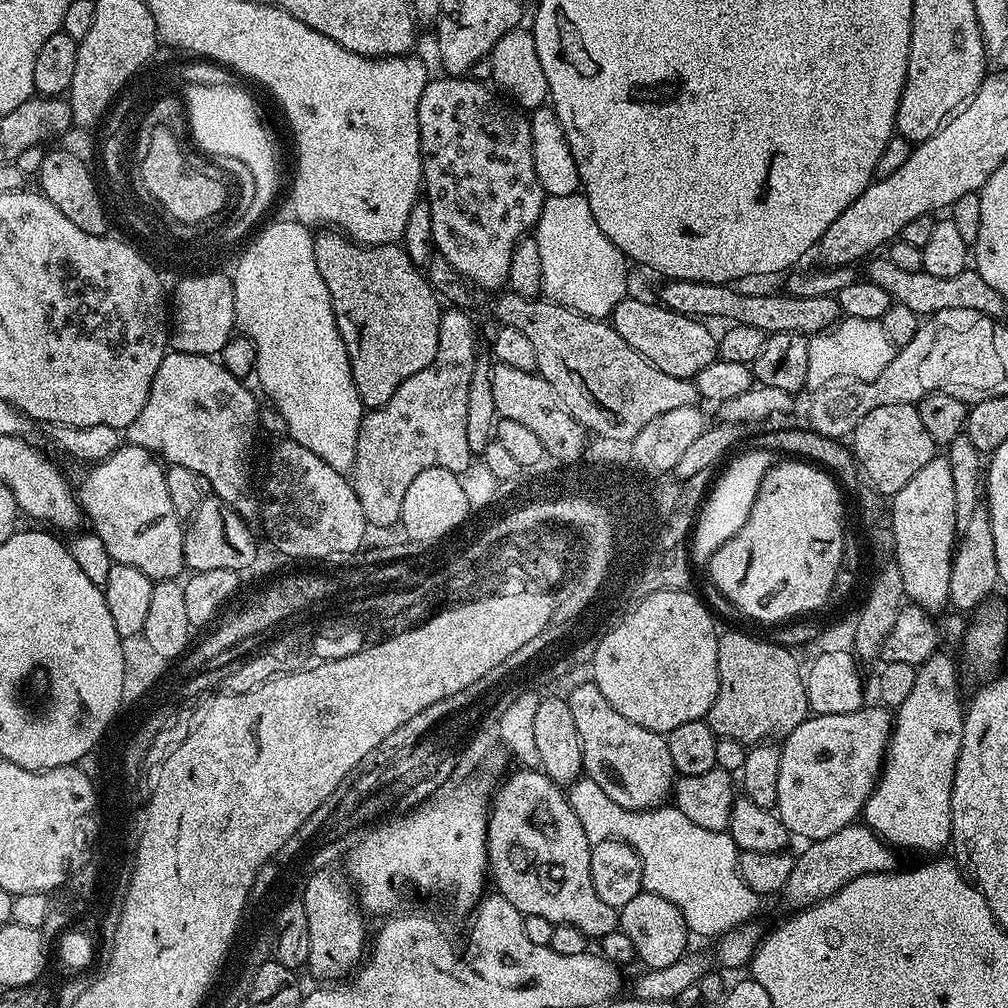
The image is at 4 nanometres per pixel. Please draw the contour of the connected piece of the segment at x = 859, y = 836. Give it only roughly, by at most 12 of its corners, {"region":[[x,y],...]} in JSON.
{"region":[[860,822],[813,840],[782,893],[796,910],[897,867]]}

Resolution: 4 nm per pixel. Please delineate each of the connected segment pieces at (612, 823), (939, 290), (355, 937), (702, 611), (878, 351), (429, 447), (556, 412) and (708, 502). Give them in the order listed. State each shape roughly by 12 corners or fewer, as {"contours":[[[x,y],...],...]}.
{"contours":[[[587,778],[566,792],[589,845],[624,840],[643,891],[719,938],[762,904],[727,831],[674,806],[626,810]],[[867,261],[867,279],[927,318],[947,308],[988,312],[975,270],[938,278]],[[340,870],[313,871],[302,903],[307,971],[345,979],[366,956],[366,916]],[[692,590],[651,594],[590,656],[591,683],[667,734],[718,694]],[[844,316],[808,337],[808,384],[873,380],[894,345],[878,320]],[[449,307],[438,354],[365,411],[350,479],[399,525],[422,470],[464,474],[476,324]],[[493,363],[497,417],[576,462],[586,430],[539,372]],[[755,447],[723,467],[691,532],[707,563],[745,525],[762,478],[777,463]]]}

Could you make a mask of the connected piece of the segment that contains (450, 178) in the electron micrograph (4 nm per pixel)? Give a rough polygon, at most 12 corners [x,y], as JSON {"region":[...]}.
{"region":[[464,76],[418,102],[435,251],[508,283],[545,194],[530,119]]}

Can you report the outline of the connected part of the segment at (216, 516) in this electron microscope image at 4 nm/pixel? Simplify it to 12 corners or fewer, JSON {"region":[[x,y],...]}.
{"region":[[205,495],[184,530],[192,572],[243,573],[256,560],[249,521]]}

